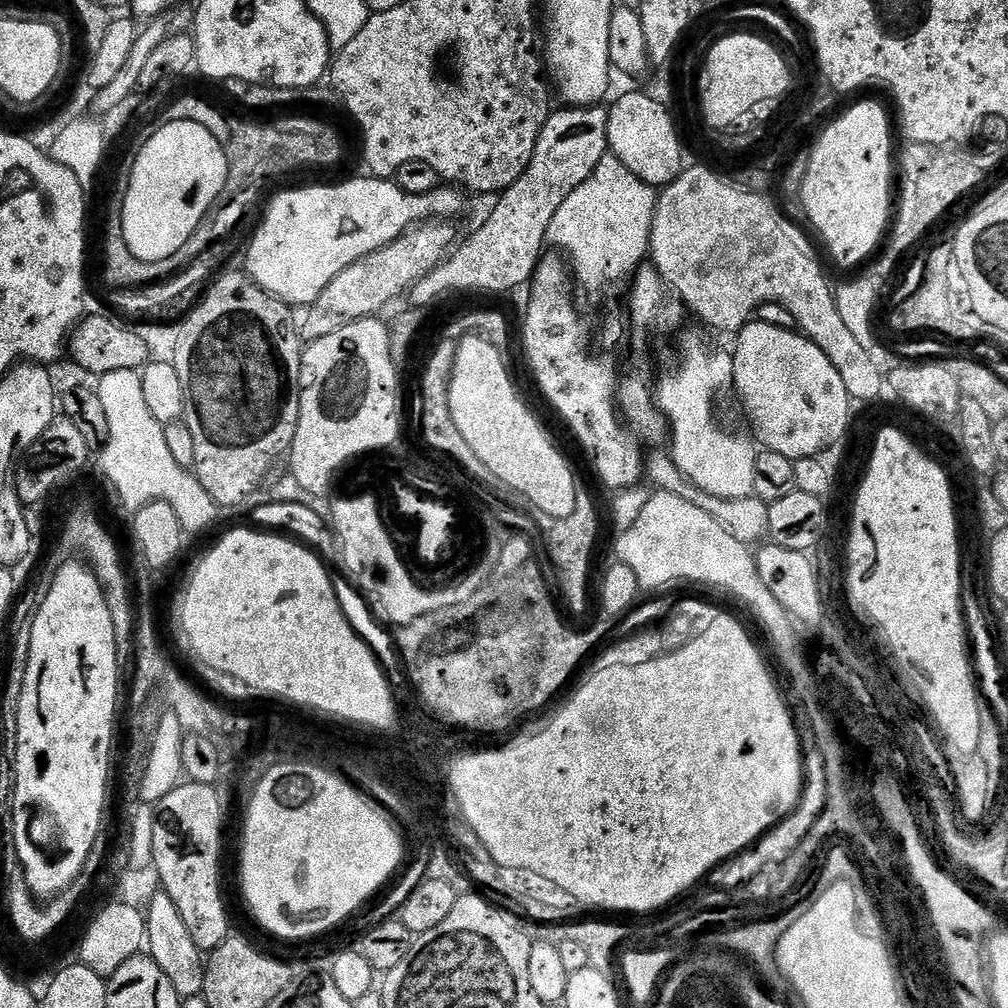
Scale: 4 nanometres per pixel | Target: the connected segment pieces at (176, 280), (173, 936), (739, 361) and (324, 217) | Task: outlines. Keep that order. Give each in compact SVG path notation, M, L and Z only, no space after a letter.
M228 242L211 244L198 258L189 260L181 271L171 275L167 280L155 284L145 284L143 288L113 288L107 294L108 304L113 313L121 312L132 320L149 320L152 324L172 324L184 319L200 303L206 289L217 276L221 275L224 263L232 256Z
M162 890L155 891L146 906L148 906L148 908L146 907L147 955L158 962L162 974L166 974L166 978L170 978L174 990L183 999L189 1000L195 996L203 996L206 982L204 973L206 956L198 946L194 946L194 938L190 938L190 930L186 930L186 922L182 922L182 914L178 914L174 902Z
M749 322L734 342L736 352L731 353L734 396L740 399L740 404L748 415L748 424L753 432L751 435L765 449L776 451L795 462L807 456L816 457L845 439L843 436L848 432L848 422L853 419L846 385L831 360L812 340L788 326Z
M367 179L348 180L333 188L300 188L297 192L284 192L274 197L264 216L264 225L252 236L252 245L248 248L247 276L259 288L286 305L309 306L352 263L394 243L415 225L425 221L447 221L464 208L465 197L455 186L438 186L426 194L415 196L403 192L391 179Z

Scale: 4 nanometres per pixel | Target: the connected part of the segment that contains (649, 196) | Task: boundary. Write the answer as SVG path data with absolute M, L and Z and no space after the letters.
M608 153L598 162L590 178L578 186L574 193L558 206L557 213L550 220L547 243L567 256L577 289L592 300L600 299L604 293L622 283L624 285L635 275L649 257L650 234L654 226L658 192L651 184L642 182L630 174L616 155Z

